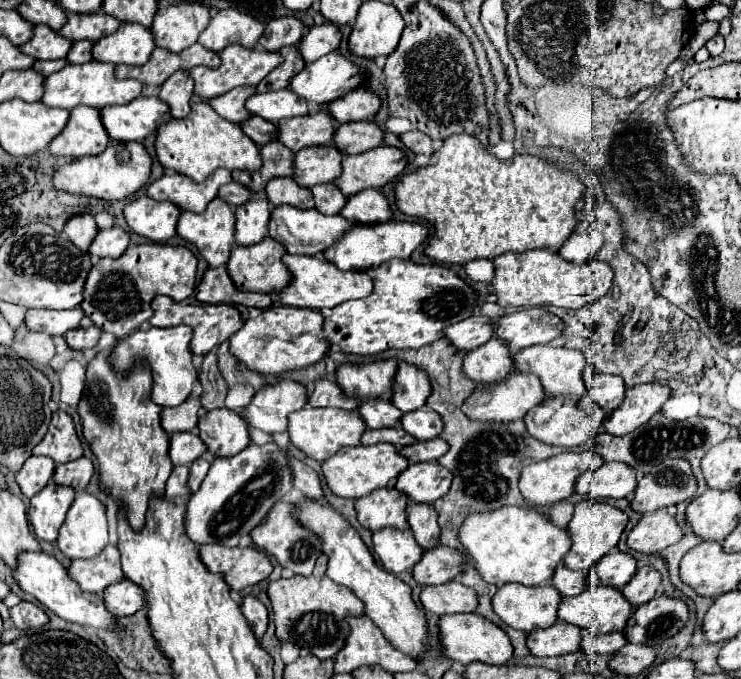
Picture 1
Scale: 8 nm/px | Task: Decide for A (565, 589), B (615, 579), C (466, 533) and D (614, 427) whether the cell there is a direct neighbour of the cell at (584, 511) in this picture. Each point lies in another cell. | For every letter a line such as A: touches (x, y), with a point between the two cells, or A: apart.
A: touches (573, 569)
B: touches (604, 555)
C: touches (570, 546)
D: apart

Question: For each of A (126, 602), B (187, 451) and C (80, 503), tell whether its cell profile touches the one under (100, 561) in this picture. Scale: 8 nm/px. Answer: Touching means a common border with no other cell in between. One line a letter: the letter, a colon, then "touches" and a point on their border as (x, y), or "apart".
A: touches (110, 584)
B: apart
C: touches (94, 556)

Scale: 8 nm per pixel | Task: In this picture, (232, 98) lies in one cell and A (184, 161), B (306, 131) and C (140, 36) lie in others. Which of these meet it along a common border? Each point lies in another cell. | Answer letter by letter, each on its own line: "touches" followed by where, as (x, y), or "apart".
A: touches (220, 114)
B: apart
C: apart

